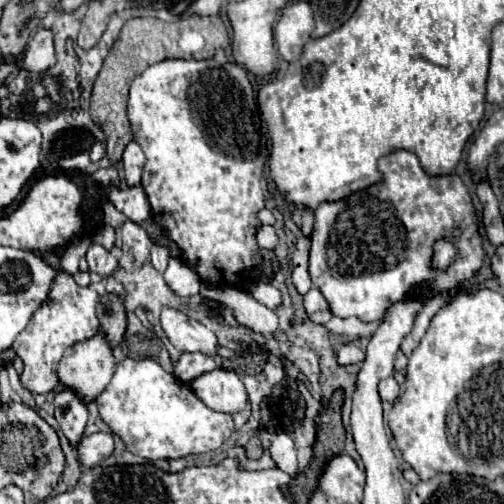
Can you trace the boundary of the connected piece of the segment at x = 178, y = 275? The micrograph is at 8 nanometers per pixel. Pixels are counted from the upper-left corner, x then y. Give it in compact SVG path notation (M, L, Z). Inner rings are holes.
M179 258L169 260L169 266L167 266L163 278L167 280L167 286L177 296L183 296L183 298L191 298L191 296L199 294L199 290L201 290L199 276Z

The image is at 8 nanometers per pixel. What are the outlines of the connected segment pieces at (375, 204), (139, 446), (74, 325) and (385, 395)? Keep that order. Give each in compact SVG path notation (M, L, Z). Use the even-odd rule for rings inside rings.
M393 150L381 156L377 170L383 178L367 190L317 206L309 254L311 280L331 304L331 312L341 318L357 316L363 322L383 320L383 312L387 312L391 304L407 298L433 298L461 288L463 282L471 280L483 268L485 258L477 208L473 206L465 182L457 174L429 176L415 152L409 150ZM437 240L453 242L457 248L455 260L445 270L437 268L433 262L433 246Z
M147 358L119 362L113 380L97 398L97 406L103 422L121 436L127 450L147 460L171 460L217 450L235 430L231 414L207 408L183 380Z
M57 272L51 292L47 294L41 308L31 318L31 324L15 338L13 350L23 360L25 368L21 372L21 384L31 394L49 394L59 388L59 378L55 376L55 368L63 358L63 352L77 342L89 340L99 332L99 322L95 316L95 308L99 304L99 294L93 288L79 286L71 274Z
M393 376L385 378L379 382L379 396L383 402L395 402L399 396L399 384L395 382Z

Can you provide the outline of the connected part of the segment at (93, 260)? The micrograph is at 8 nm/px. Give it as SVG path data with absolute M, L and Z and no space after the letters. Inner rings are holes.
M93 244L87 250L87 262L89 262L89 272L97 272L105 278L119 270L119 262L99 244Z

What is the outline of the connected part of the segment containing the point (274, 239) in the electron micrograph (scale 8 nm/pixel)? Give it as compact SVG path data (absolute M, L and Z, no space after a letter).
M263 226L257 232L257 242L259 242L259 248L263 248L263 250L275 250L279 244L279 236L273 226Z

